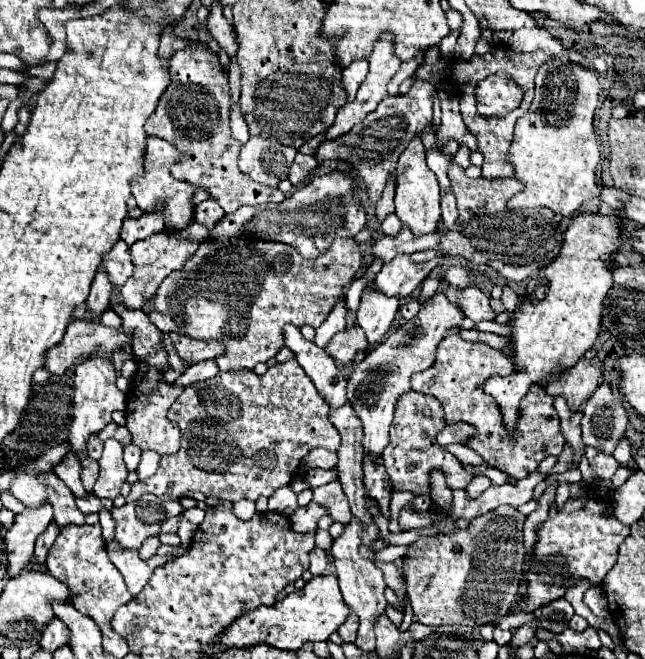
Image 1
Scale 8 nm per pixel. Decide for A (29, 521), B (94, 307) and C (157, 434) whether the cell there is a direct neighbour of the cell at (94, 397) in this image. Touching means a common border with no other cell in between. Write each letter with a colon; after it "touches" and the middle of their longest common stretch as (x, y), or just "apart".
A: apart
B: apart
C: touches (126, 402)

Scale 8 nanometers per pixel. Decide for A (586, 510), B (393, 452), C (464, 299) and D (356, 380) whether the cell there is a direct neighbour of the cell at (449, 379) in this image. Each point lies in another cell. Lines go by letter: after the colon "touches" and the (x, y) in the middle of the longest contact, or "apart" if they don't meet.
A: apart
B: touches (437, 400)
C: apart
D: touches (433, 361)

